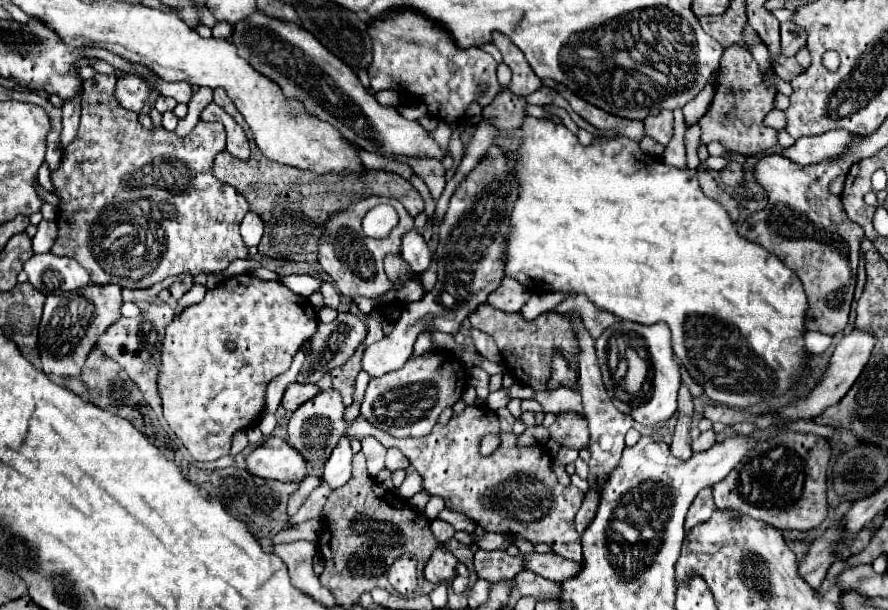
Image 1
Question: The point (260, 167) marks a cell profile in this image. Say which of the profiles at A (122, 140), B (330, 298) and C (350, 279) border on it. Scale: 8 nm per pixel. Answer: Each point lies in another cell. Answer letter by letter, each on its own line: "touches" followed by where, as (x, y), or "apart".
A: touches (245, 200)
B: apart
C: touches (348, 206)

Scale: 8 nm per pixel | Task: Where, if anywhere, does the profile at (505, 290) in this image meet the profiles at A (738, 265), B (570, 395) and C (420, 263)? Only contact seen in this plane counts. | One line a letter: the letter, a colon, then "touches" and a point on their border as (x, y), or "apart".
A: touches (519, 281)
B: apart
C: apart

